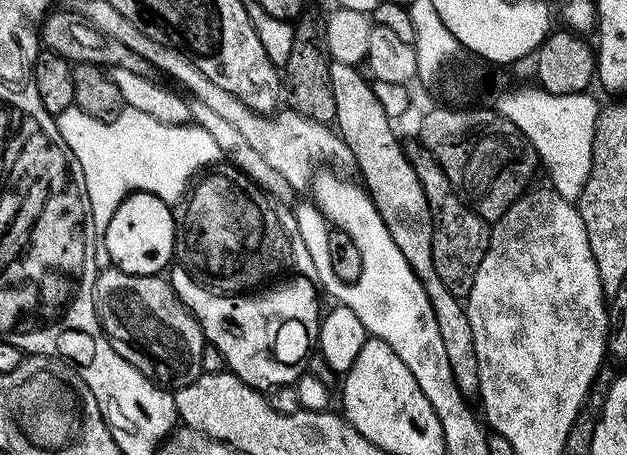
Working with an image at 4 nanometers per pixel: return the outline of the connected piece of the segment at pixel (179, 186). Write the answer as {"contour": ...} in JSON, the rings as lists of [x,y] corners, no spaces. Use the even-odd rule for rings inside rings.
{"contour":[[[72,105],[55,116],[57,129],[65,137],[65,145],[73,149],[81,169],[82,190],[93,209],[93,217],[106,225],[121,201],[137,191],[148,191],[169,205],[178,204],[192,182],[191,163],[205,167],[222,160],[223,154],[215,139],[196,124],[162,123],[140,111],[120,110],[113,119],[94,119]],[[191,147],[191,155],[183,151]]]}

